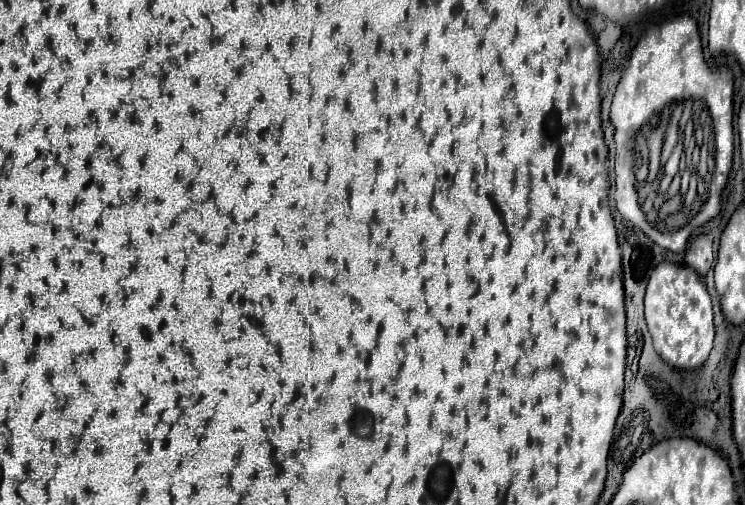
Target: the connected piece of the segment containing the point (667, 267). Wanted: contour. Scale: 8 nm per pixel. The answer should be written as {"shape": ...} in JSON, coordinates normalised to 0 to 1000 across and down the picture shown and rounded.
{"shape":[[[887,519],[877,531],[866,578],[866,638],[879,693],[893,717],[914,733],[938,729],[957,685],[957,614],[954,590],[941,558],[944,550],[925,527]]]}

